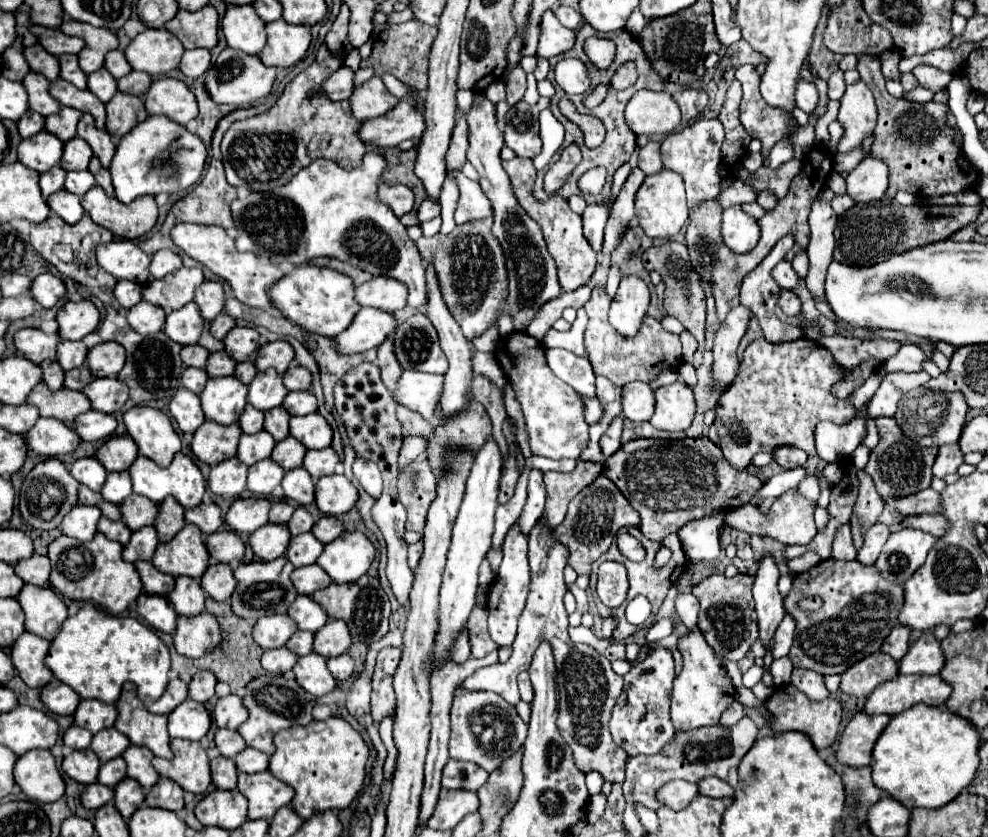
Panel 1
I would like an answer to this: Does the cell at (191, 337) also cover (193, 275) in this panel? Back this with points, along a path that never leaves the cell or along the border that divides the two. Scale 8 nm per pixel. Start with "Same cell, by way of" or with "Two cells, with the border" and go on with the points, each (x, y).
Two cells, with the border (167, 314), (170, 314), (170, 312), (174, 312), (174, 310), (179, 310), (180, 308), (186, 306), (186, 304), (189, 304), (190, 302), (194, 301)

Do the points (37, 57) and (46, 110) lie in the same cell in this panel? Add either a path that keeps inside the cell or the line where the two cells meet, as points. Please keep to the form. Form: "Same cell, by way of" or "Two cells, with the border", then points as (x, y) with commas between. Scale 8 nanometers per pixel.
Two cells, with the border (31, 71), (39, 72), (41, 75), (43, 75), (43, 77), (46, 77), (51, 83)

